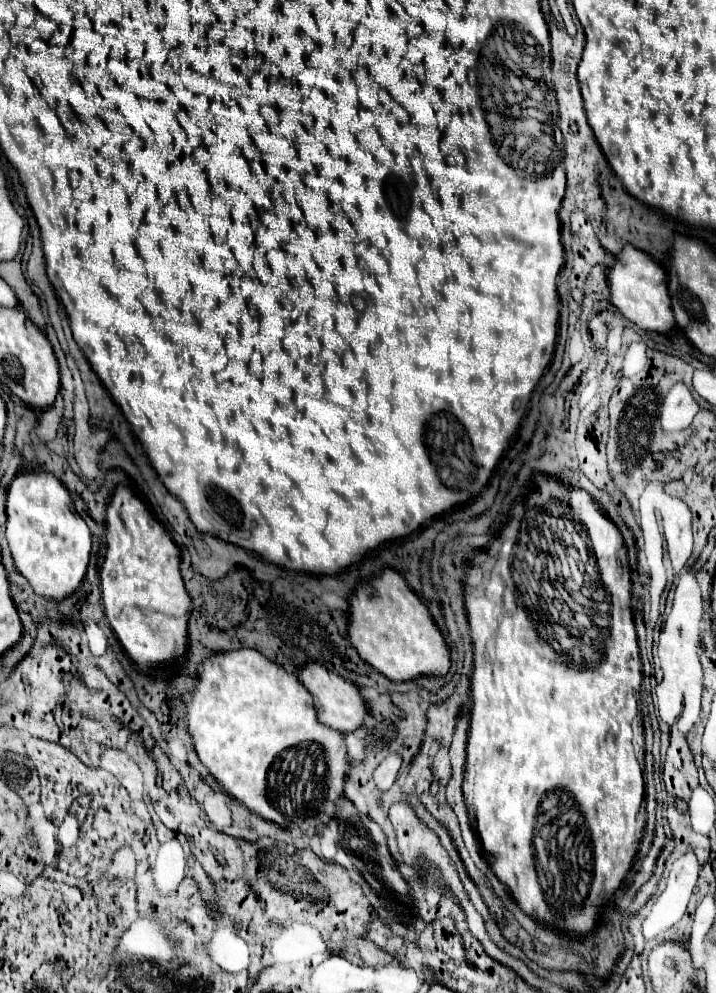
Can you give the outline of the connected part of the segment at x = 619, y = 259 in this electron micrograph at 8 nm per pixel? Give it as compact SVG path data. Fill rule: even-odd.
M625 244L623 250L615 256L615 264L607 268L607 286L611 304L639 328L665 334L675 326L671 300L665 284L665 270L657 266L657 262L649 254L637 250L631 244Z

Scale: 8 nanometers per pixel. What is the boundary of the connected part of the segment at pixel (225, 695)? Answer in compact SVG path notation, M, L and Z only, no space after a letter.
M229 650L229 652L217 652L211 654L207 660L201 662L201 670L199 676L195 678L195 688L191 692L183 694L183 704L185 704L185 722L187 722L187 734L193 740L193 748L199 756L199 760L205 764L205 768L213 774L213 778L217 780L217 784L231 794L233 798L237 798L239 802L243 802L251 812L257 812L259 816L263 816L265 820L277 822L281 828L295 828L301 830L305 834L315 834L321 826L325 826L329 820L333 820L335 816L335 800L343 794L343 782L347 776L347 750L341 738L341 732L331 730L327 726L323 726L317 720L315 708L313 708L313 700L311 694L301 686L301 682L297 680L295 674L283 670L281 666L269 662L265 656L257 654L257 650Z

